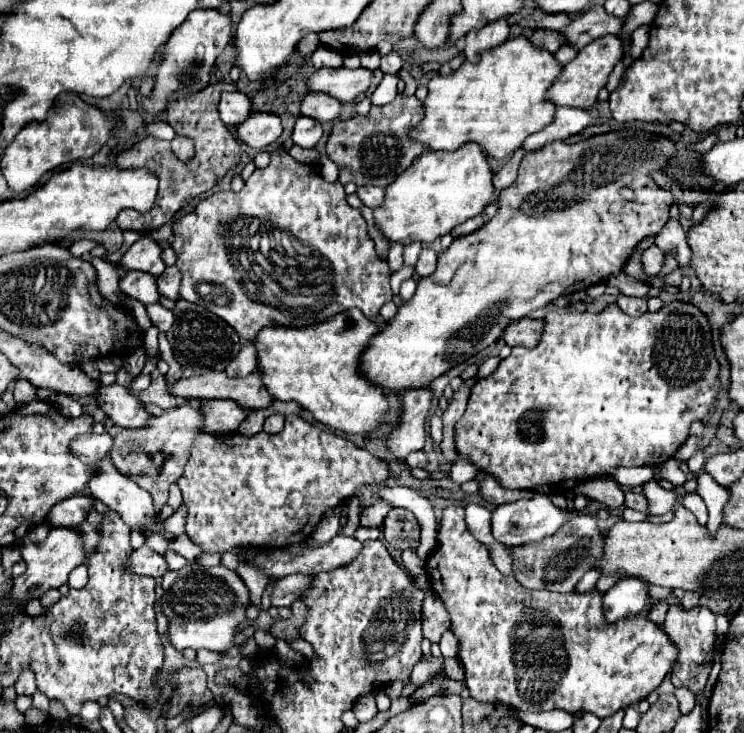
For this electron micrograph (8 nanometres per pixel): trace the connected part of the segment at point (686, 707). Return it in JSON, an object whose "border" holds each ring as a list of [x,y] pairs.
{"border":[[[674,689],[674,695],[676,695],[678,703],[680,703],[680,713],[682,715],[686,715],[686,713],[690,713],[694,709],[696,695],[692,691],[688,691],[688,689]]]}

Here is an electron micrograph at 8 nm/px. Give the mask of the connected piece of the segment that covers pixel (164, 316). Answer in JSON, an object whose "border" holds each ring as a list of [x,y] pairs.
{"border":[[[152,303],[152,305],[146,305],[146,313],[152,321],[152,325],[158,329],[158,331],[168,331],[174,323],[174,315],[172,311],[168,311],[166,307],[162,307],[160,303]]]}

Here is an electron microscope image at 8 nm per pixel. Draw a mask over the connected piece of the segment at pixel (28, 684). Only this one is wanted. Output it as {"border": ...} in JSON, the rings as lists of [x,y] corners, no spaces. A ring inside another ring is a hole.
{"border":[[[24,667],[24,671],[20,671],[20,677],[16,681],[16,693],[34,695],[34,691],[36,691],[36,679],[32,675],[32,669]]]}

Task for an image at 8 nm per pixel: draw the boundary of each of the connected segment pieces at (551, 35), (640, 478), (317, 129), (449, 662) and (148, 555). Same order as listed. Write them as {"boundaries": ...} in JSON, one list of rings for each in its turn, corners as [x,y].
{"boundaries":[[[[534,31],[534,35],[530,37],[530,41],[536,47],[540,47],[540,49],[546,49],[550,53],[556,53],[562,47],[562,39],[558,35],[560,33],[556,33],[556,31]]],[[[620,467],[612,473],[612,479],[618,481],[620,485],[626,485],[626,487],[638,487],[638,485],[644,485],[646,481],[652,481],[654,479],[654,467]]],[[[298,117],[296,125],[294,125],[294,133],[292,133],[292,139],[296,145],[304,147],[304,149],[312,149],[316,147],[316,143],[320,141],[322,137],[322,125],[316,121],[316,119],[310,119],[310,117]]],[[[444,657],[444,673],[446,673],[448,679],[454,679],[454,681],[464,683],[464,667],[460,667],[460,661],[458,659]]],[[[142,545],[140,549],[134,549],[132,555],[124,561],[124,569],[156,579],[166,573],[166,559],[152,551],[148,545]]]]}

